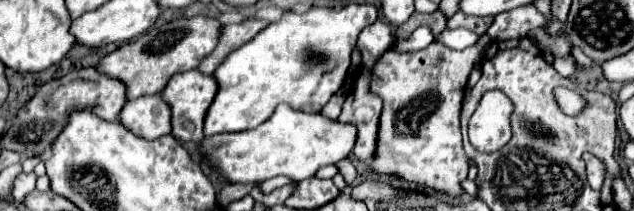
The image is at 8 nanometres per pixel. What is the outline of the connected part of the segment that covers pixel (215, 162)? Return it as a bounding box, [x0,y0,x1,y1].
[202,103,356,183]

